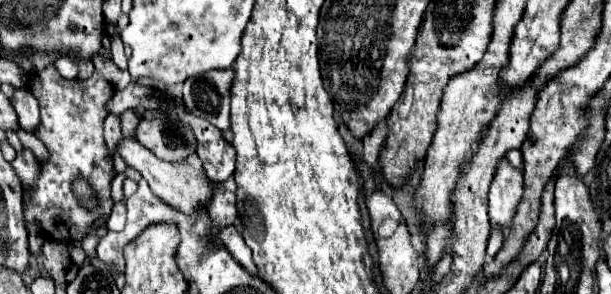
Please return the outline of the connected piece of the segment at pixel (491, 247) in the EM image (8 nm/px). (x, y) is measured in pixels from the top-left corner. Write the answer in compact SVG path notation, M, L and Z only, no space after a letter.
M492 225L492 230L487 245L487 256L494 258L503 245L504 235L498 225Z

